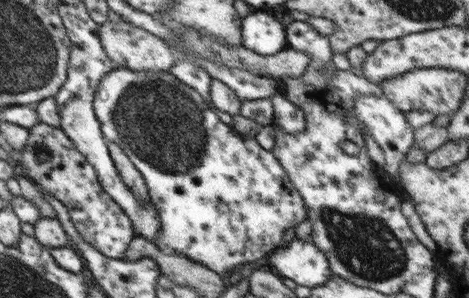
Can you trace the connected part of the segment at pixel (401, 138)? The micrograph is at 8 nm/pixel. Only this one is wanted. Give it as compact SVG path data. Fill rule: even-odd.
M355 95L353 104L355 104L355 107L353 107L355 116L367 126L369 134L377 142L379 148L383 150L383 154L385 155L383 170L390 177L398 176L402 161L406 158L409 148L414 144L416 136L416 130L407 122L407 118L405 118L405 112L399 110L384 95Z

